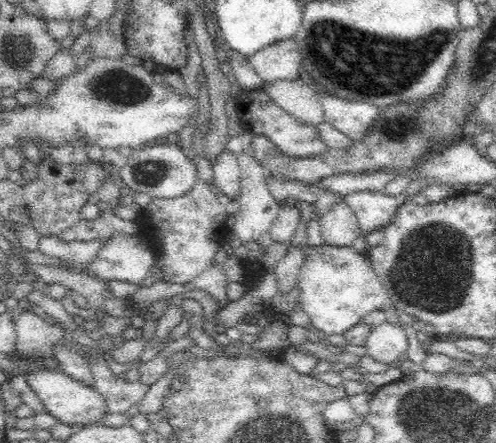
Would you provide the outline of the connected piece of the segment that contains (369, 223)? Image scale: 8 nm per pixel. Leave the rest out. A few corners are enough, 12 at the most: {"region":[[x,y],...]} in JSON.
{"region":[[356,192],[343,196],[362,234],[393,222],[403,194]]}

